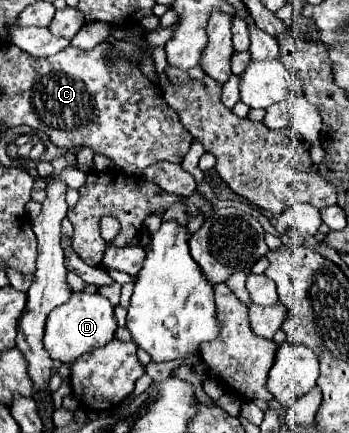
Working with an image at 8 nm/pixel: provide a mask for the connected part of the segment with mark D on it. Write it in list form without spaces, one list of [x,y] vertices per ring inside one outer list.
[[[88,292],[72,294],[68,302],[64,302],[62,306],[54,308],[48,314],[44,348],[48,350],[52,360],[72,364],[82,354],[92,352],[92,350],[108,344],[110,338],[114,338],[116,328],[118,328],[118,324],[116,324],[116,318],[114,318],[114,306],[110,306],[104,296],[88,294]]]

